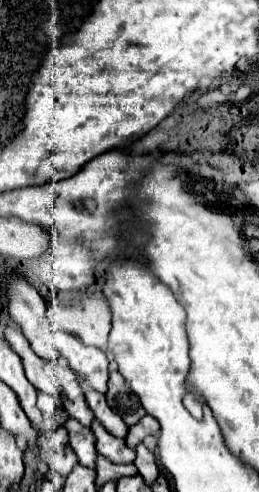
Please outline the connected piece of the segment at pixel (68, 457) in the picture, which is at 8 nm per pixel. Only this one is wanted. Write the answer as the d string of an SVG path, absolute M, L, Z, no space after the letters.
M58 426L52 434L46 436L44 446L40 448L40 458L58 474L66 476L76 464L76 454L72 452L72 448L68 446L68 434L66 428Z

